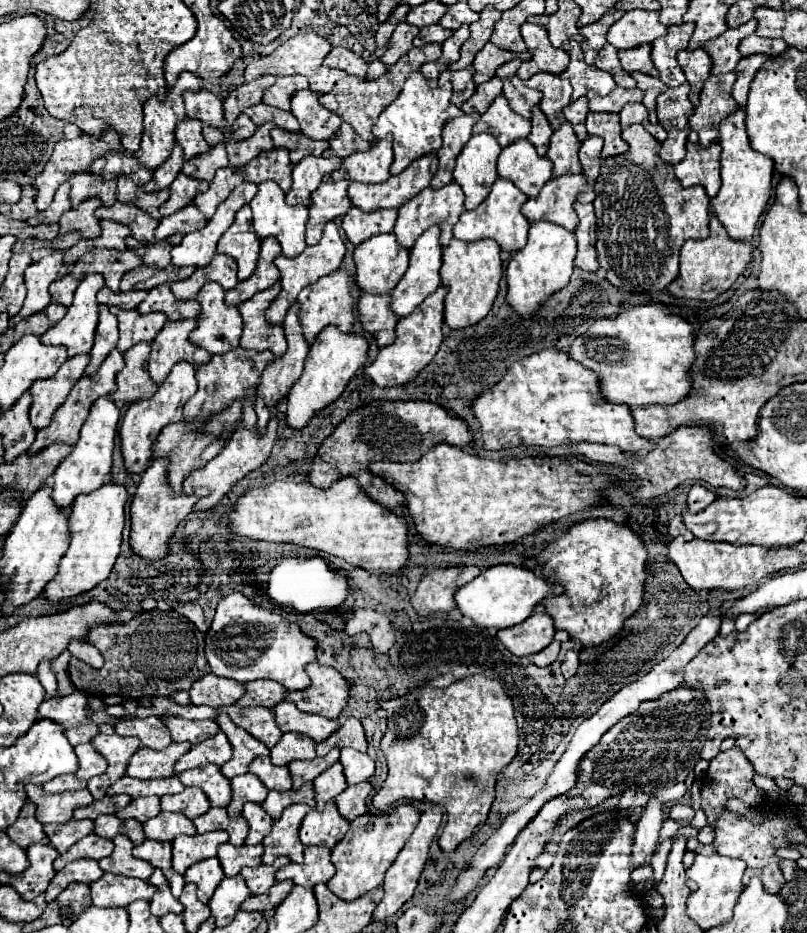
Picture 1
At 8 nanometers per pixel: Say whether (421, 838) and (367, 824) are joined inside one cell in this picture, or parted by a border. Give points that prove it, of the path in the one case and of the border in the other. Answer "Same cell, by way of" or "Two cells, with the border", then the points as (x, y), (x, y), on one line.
Two cells, with the border (383, 886), (386, 871), (394, 863), (398, 853), (400, 853), (408, 839), (412, 836), (414, 829), (418, 826), (421, 814)

